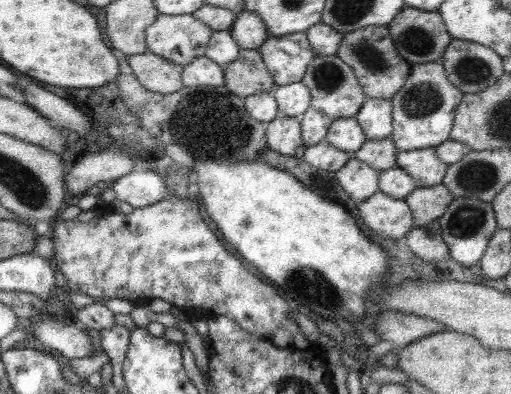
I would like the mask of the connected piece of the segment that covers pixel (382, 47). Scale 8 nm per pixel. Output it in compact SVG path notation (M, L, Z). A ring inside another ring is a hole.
M365 26L344 32L335 55L353 70L362 94L368 99L390 100L409 75L410 65L397 53L389 30L384 26Z

